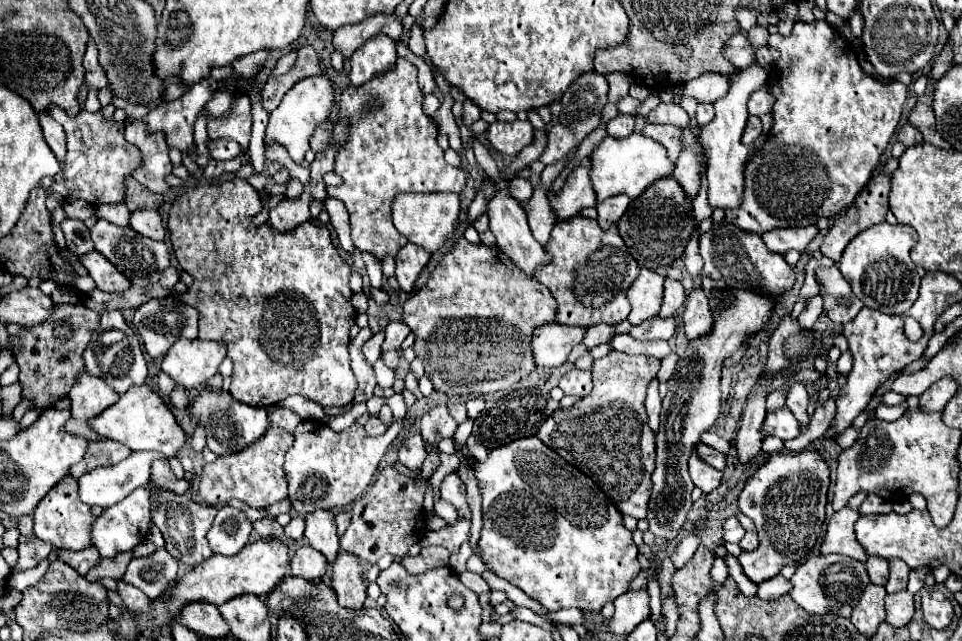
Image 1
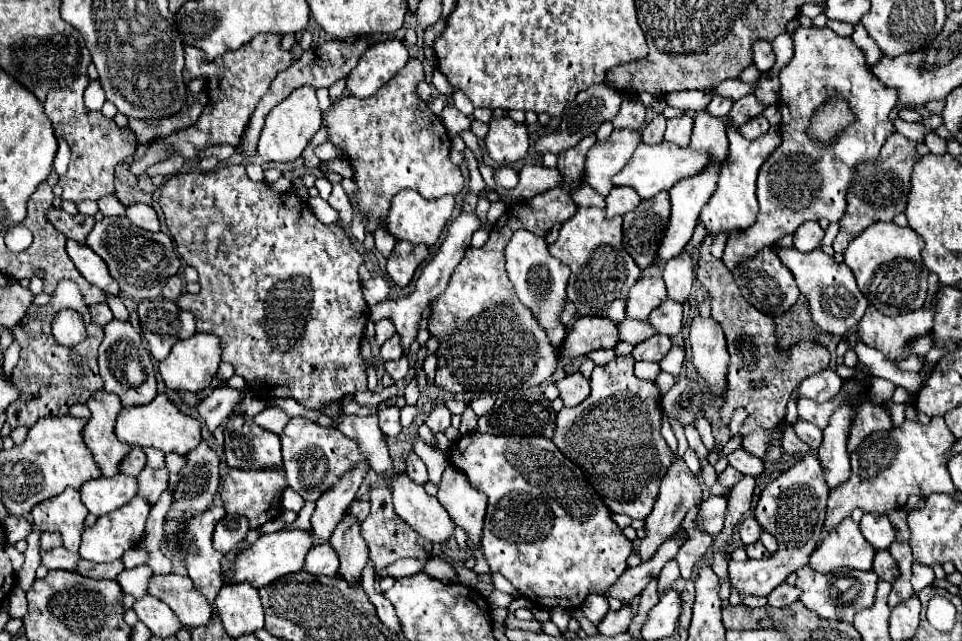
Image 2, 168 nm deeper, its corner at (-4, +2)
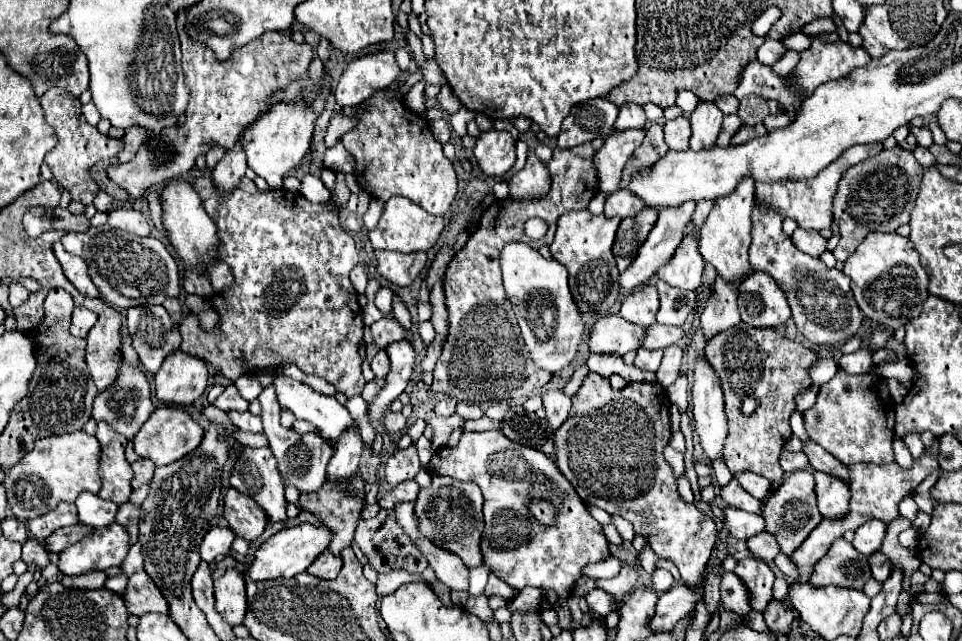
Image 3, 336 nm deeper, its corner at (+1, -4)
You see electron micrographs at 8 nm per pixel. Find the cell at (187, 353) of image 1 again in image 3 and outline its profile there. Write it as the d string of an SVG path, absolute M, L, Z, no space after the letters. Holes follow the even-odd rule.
M177 349L155 375L157 399L173 405L191 405L205 391L207 377L205 361Z

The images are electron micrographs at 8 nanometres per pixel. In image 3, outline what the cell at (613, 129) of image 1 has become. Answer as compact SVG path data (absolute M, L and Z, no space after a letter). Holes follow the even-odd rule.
M625 103L619 107L619 117L615 121L615 129L617 131L625 131L625 129L643 129L647 125L645 113L641 105L635 103Z

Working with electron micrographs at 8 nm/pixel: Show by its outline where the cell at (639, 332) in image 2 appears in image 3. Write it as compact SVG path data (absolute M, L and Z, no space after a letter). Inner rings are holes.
M653 323L651 327L645 329L641 345L645 349L665 349L665 347L677 343L681 337L683 337L683 329L679 329L679 327L665 327L665 325Z

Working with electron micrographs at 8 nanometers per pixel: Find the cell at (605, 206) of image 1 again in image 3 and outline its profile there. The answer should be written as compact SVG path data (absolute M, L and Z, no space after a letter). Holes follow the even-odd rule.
M615 191L613 195L607 197L605 201L605 215L607 217L633 217L637 215L641 209L645 207L645 203L641 203L641 199L635 199L635 195L631 191Z

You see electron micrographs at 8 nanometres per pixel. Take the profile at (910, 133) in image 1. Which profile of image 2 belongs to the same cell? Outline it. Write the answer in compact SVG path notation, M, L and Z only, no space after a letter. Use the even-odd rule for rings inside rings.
M936 133L926 135L924 143L926 143L926 145L928 145L928 149L930 149L932 153L936 153L936 155L944 155L944 153L946 153L946 139L938 137Z

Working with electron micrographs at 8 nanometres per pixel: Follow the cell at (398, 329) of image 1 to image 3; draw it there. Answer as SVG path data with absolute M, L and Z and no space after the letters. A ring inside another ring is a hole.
M383 349L373 357L371 369L373 369L373 373L377 377L387 377L387 373L389 373L389 357L387 357L387 353Z

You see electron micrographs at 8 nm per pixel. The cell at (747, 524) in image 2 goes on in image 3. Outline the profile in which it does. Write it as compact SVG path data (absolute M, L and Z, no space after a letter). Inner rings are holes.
M761 531L751 539L747 539L747 547L755 557L761 557L763 561L773 561L773 557L779 553L775 537L767 531Z

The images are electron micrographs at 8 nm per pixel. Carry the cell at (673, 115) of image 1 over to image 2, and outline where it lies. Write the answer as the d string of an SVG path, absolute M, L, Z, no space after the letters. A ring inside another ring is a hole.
M656 115L656 117L646 125L646 129L642 131L642 141L644 141L646 145L662 143L662 141L664 141L664 129L666 129L666 119L664 119L664 115Z

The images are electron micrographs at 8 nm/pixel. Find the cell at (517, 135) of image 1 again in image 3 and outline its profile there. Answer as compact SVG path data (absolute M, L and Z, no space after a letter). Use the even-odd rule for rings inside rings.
M485 131L477 137L475 159L485 175L501 177L515 165L515 139L509 131Z

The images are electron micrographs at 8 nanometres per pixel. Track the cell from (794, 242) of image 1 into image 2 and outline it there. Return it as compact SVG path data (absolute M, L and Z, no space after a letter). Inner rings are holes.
M806 221L806 225L800 225L794 233L794 247L798 251L812 251L820 247L822 237L824 237L824 231L820 229L820 225L814 221Z

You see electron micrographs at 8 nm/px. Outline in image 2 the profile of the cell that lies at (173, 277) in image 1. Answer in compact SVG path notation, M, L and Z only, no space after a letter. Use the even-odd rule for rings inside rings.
M176 275L176 277L172 277L172 279L166 283L166 287L164 287L164 291L162 291L162 297L170 299L170 301L176 301L180 295L182 295L182 281L180 281L180 277Z

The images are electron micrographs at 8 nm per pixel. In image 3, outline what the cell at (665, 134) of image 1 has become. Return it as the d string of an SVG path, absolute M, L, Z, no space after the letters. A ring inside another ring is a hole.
M677 117L673 121L667 121L663 125L665 131L665 143L673 151L685 151L689 149L689 137L691 137L691 125L685 117Z

